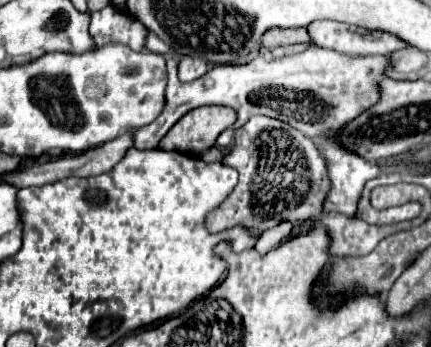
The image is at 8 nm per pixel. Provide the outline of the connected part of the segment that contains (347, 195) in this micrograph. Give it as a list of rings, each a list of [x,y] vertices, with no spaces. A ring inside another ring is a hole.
[[[318,20],[312,22],[308,26],[308,34],[312,38],[312,42],[316,46],[310,46],[306,52],[294,54],[294,56],[284,56],[284,58],[254,58],[248,64],[218,64],[212,70],[208,70],[202,78],[194,80],[194,82],[180,82],[177,76],[178,62],[174,58],[168,58],[168,86],[166,86],[166,106],[162,110],[162,114],[150,124],[150,126],[142,126],[138,130],[132,130],[132,138],[134,138],[134,146],[138,150],[150,150],[156,148],[158,142],[162,140],[162,136],[190,110],[204,106],[204,104],[222,104],[222,106],[230,106],[236,110],[240,124],[234,124],[234,128],[240,128],[246,124],[246,120],[254,114],[262,114],[262,116],[270,116],[270,118],[278,118],[290,126],[294,126],[296,130],[304,132],[314,144],[328,166],[328,176],[330,176],[330,192],[326,196],[324,202],[324,212],[340,212],[340,214],[348,214],[354,216],[356,214],[356,202],[362,194],[364,184],[370,178],[380,176],[384,170],[378,162],[368,162],[366,158],[362,158],[360,154],[354,154],[350,150],[346,150],[340,144],[340,134],[342,134],[342,126],[346,126],[346,122],[352,122],[358,114],[366,112],[368,106],[378,104],[380,98],[380,80],[386,76],[386,70],[390,68],[390,60],[384,56],[390,56],[398,50],[408,48],[406,42],[402,42],[402,38],[394,38],[394,34],[386,34],[386,32],[372,32],[366,28],[358,28],[358,26],[350,26],[350,24],[342,24],[342,22],[334,22],[334,20]]]

